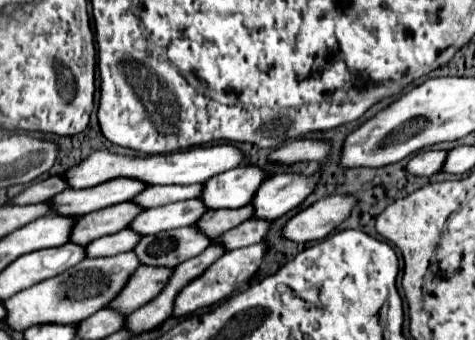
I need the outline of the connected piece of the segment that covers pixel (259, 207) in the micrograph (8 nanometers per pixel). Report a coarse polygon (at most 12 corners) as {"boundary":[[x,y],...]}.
{"boundary":[[281,173],[263,179],[253,219],[273,221],[299,207],[319,181]]}

